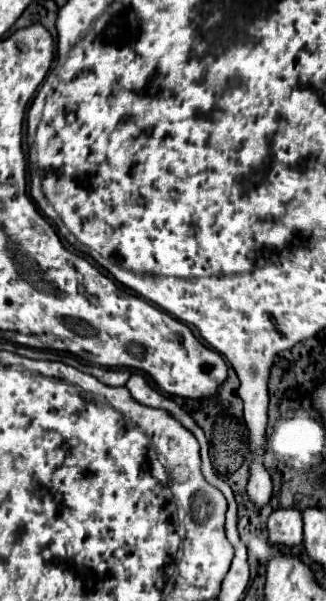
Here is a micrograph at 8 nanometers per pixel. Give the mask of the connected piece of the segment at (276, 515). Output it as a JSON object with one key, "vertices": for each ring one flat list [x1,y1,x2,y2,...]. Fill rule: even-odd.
{"vertices":[[276,510,268,518,268,542,270,546,282,544,288,548,296,548,302,544,302,514,298,510]]}

